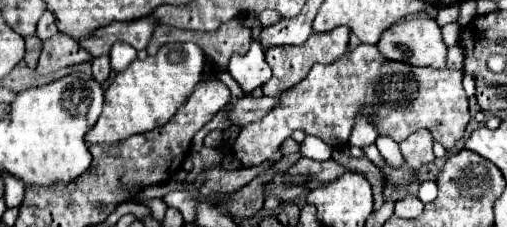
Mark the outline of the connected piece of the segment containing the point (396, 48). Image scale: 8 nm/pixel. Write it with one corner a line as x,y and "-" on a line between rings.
419,17
419,19
403,19
399,23
395,23
393,27
385,29
377,49
381,51
381,55
385,59
391,61
405,61
411,65
421,65
421,67
435,67
435,69
443,69
445,67
445,55
447,55
447,45
443,43
441,37
441,29
437,25
435,19
431,17

